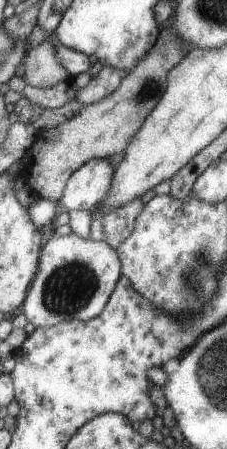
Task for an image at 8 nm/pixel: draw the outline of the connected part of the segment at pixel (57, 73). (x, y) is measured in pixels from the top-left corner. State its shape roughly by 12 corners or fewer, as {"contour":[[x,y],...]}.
{"contour":[[51,34],[28,48],[27,86],[50,88],[69,77]]}

